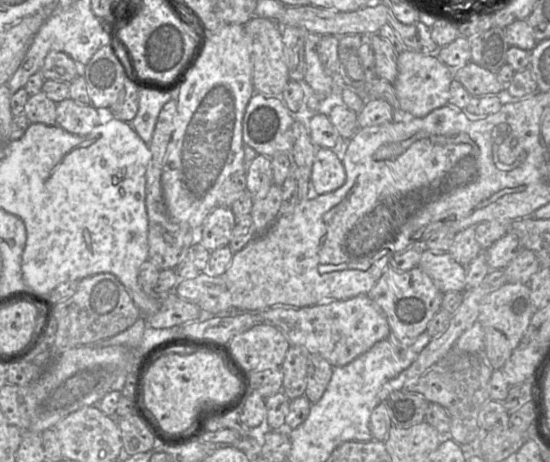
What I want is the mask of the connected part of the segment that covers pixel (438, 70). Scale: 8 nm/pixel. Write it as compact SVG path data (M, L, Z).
M405 50L397 55L398 74L393 82L399 100L400 111L406 117L425 117L435 109L448 105L453 70L445 65L436 54L422 54Z

